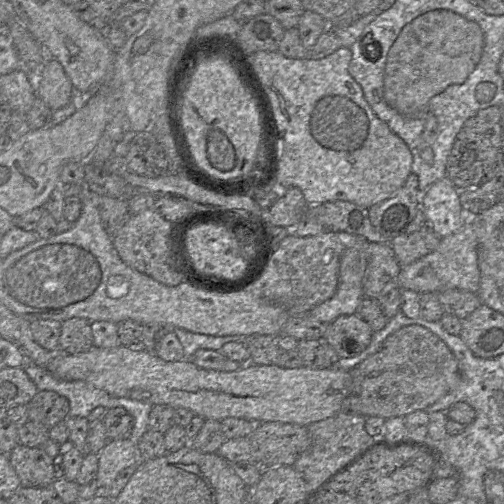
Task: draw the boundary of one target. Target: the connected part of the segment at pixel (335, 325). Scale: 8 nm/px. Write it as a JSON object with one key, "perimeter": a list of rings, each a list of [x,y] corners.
{"perimeter":[[[357,314],[341,315],[327,324],[324,338],[339,358],[352,358],[364,351],[371,342],[373,331],[368,322]]]}

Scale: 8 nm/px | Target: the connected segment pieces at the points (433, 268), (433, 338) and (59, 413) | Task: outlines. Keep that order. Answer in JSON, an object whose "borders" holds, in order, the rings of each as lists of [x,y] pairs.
{"borders":[[[[465,220],[455,233],[441,238],[434,251],[403,266],[399,273],[398,283],[400,289],[412,290],[419,294],[440,293],[451,289],[477,293],[480,286],[477,239],[468,220]]],[[[416,324],[390,334],[375,353],[352,368],[350,373],[352,393],[345,399],[342,411],[384,419],[425,410],[460,383],[458,361],[447,344],[432,331]]],[[[38,391],[27,408],[28,421],[49,429],[69,418],[69,402],[53,391]]]]}

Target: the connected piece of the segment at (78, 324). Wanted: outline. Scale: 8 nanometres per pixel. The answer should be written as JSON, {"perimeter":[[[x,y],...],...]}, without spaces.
{"perimeter":[[[70,318],[62,322],[58,352],[80,354],[92,347],[91,322],[81,318]]]}

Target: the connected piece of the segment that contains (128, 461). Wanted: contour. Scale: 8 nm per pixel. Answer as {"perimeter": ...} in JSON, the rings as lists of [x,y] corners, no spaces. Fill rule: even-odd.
{"perimeter":[[[130,438],[110,440],[98,454],[96,480],[103,489],[108,489],[122,470],[138,462],[137,442]]]}

